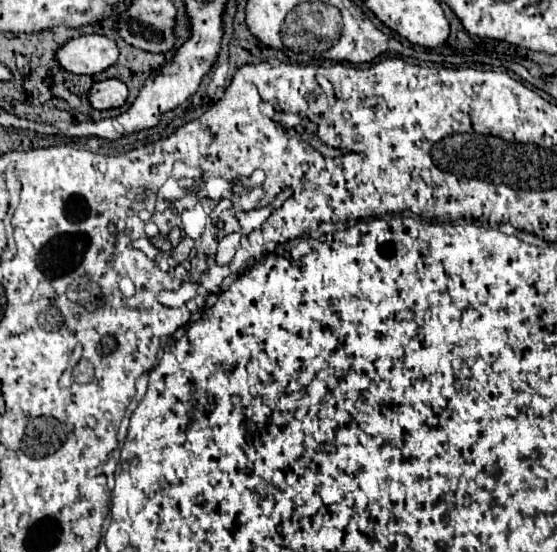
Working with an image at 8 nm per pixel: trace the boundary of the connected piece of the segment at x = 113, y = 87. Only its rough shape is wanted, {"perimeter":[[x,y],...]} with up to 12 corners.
{"perimeter":[[116,78],[94,82],[88,100],[96,110],[118,108],[128,96]]}

